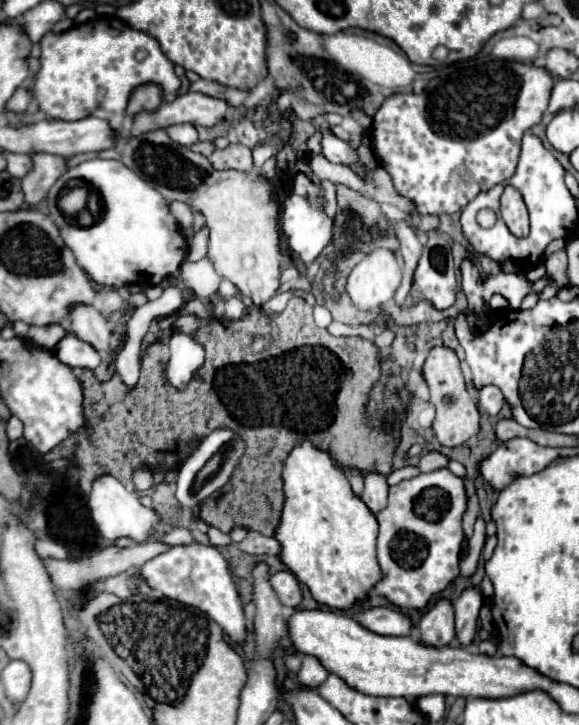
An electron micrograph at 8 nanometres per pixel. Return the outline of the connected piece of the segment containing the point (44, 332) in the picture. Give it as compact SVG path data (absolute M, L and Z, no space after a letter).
M52 323L52 325L44 325L44 327L30 327L26 337L44 349L52 349L64 335L66 335L66 329L58 323Z

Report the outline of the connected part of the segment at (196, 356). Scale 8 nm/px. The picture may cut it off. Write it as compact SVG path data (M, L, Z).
M174 331L170 335L170 359L164 369L164 381L176 389L186 389L200 365L204 365L204 355L204 347L192 335Z

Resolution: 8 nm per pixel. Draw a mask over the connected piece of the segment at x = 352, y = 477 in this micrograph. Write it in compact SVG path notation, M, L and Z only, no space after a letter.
M350 469L348 471L348 478L354 491L354 494L358 497L361 497L364 489L364 477L356 469Z

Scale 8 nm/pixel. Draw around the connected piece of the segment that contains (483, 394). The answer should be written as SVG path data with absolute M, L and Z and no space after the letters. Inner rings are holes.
M486 385L480 389L480 405L484 407L484 411L490 415L490 417L496 417L504 405L504 395L498 387L494 385Z

